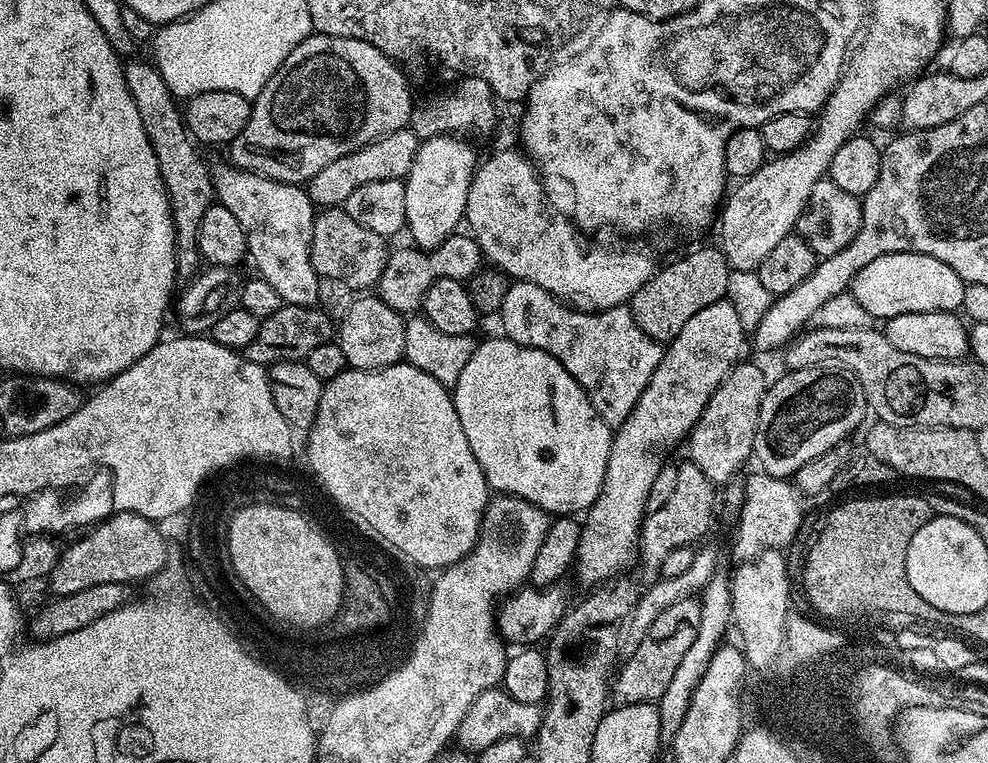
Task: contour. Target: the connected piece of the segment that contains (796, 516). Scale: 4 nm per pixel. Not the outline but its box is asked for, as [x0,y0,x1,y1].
[732,470,804,562]

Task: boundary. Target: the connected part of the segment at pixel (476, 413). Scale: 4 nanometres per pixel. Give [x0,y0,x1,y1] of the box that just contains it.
[451,338,613,514]

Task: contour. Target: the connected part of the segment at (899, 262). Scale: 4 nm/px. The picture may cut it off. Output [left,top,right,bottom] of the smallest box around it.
[850,252,964,322]

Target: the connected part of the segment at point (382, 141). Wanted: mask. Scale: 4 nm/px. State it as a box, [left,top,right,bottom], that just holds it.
[306,127,420,209]

